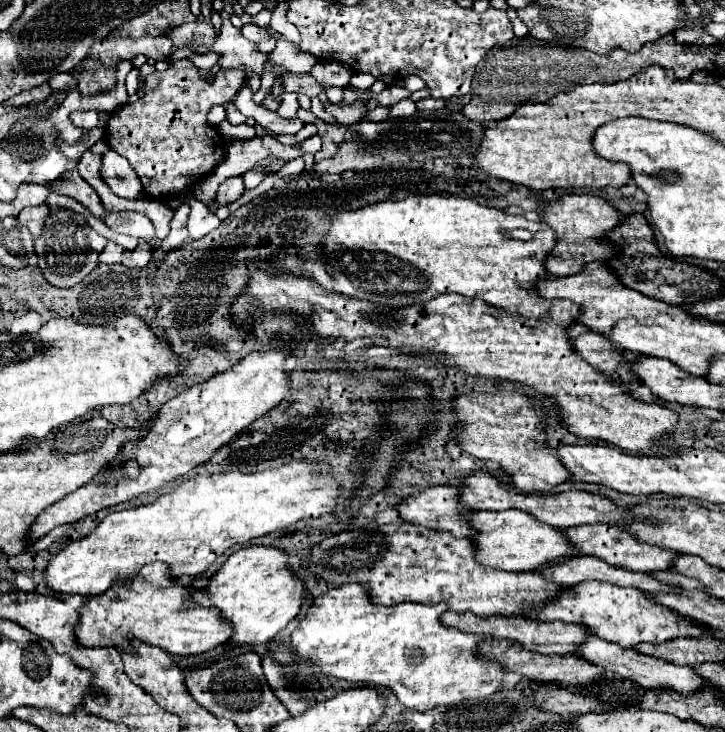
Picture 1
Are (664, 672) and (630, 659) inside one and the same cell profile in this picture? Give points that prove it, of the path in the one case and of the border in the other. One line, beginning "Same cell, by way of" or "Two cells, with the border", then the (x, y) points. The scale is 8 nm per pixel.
Same cell, by way of (647, 672)

